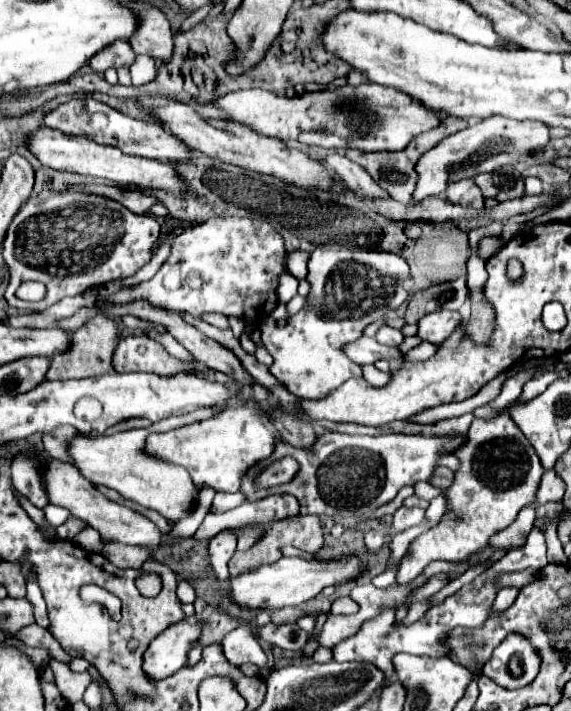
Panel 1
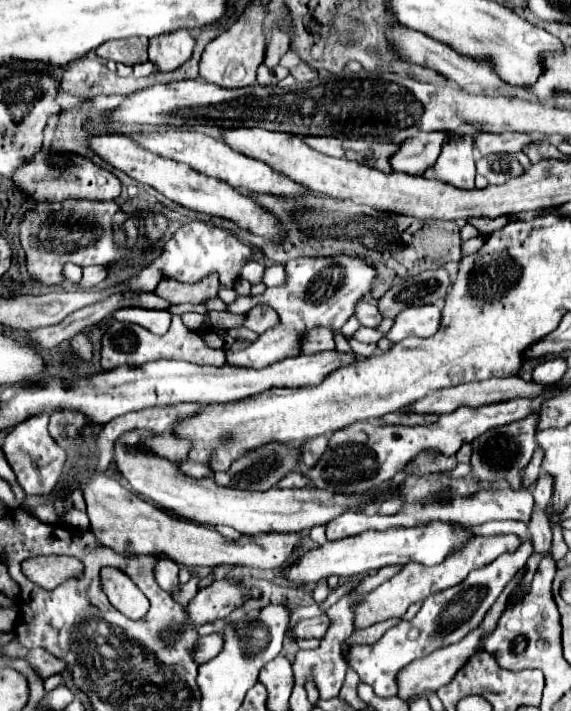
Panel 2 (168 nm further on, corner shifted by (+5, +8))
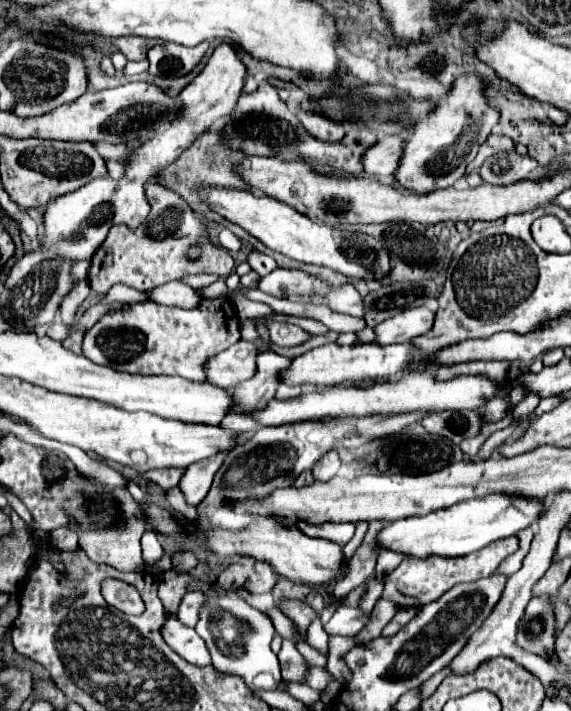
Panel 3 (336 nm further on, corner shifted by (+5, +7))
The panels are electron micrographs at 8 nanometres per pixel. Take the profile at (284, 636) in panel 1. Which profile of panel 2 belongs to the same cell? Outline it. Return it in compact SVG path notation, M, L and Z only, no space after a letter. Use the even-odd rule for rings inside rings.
M324 615L314 617L314 619L302 619L294 629L294 637L318 637L318 639L322 639L328 627L330 627L330 619L326 619Z

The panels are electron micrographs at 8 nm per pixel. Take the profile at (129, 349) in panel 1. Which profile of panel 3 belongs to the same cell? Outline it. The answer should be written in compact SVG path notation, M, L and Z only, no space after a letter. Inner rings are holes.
M204 300L198 308L192 310L146 302L146 304L132 304L130 310L110 312L104 318L100 318L100 322L86 332L82 350L84 356L90 358L92 362L98 362L100 366L110 366L114 370L126 370L130 374L178 374L182 378L202 382L206 380L204 366L208 364L208 360L218 356L222 350L230 348L238 340L240 340L238 320L236 316L234 324L232 320L228 320L228 316L220 310L220 300Z

